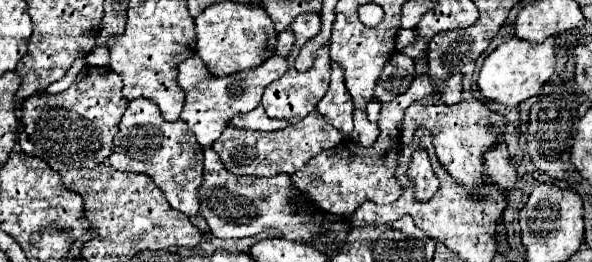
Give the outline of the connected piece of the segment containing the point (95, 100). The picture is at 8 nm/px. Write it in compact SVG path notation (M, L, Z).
M86 66L66 92L38 92L38 96L34 94L24 100L20 118L24 130L18 136L18 144L24 154L44 160L56 172L94 168L112 154L112 138L118 132L126 106L128 100L122 96L122 78L110 68Z

